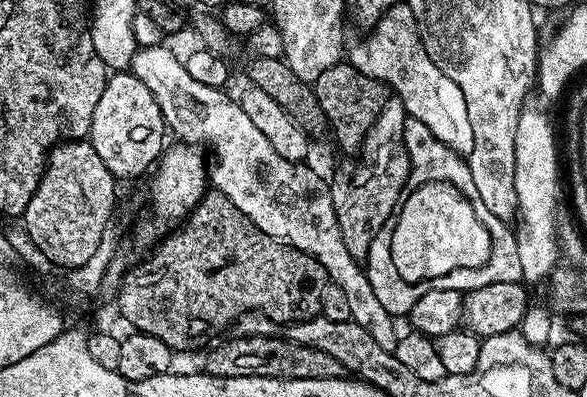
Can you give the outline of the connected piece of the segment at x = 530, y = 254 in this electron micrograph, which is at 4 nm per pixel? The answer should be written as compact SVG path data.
M527 106L516 122L516 174L514 193L518 202L518 218L522 220L516 235L522 280L530 286L549 279L559 263L560 242L557 238L558 176L560 180L560 144L554 141L554 128L538 108Z

